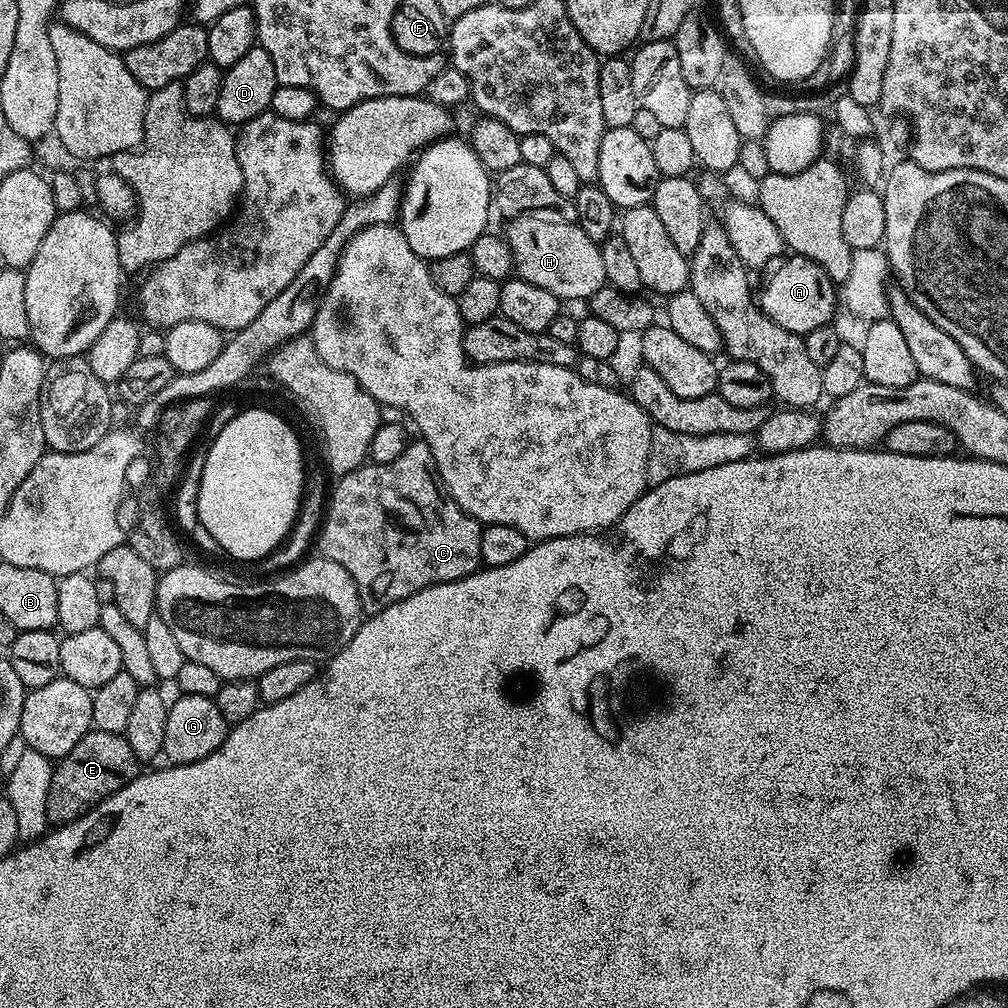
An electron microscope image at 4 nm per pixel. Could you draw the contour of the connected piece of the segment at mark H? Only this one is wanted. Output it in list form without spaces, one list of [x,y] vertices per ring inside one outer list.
[[[540,214],[520,216],[517,220],[507,221],[506,239],[512,257],[516,260],[515,275],[526,282],[534,282],[534,286],[542,286],[542,290],[550,290],[562,302],[568,300],[588,300],[600,287],[605,287],[606,270],[602,266],[600,244],[589,238],[574,222],[561,222],[556,218],[545,218]]]

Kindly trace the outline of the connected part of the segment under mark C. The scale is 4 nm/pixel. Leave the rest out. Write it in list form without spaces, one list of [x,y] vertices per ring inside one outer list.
[[[406,446],[394,462],[386,462],[385,465],[365,462],[360,468],[339,477],[335,483],[336,489],[333,492],[331,489],[318,533],[319,555],[330,562],[338,562],[338,566],[354,578],[365,617],[377,616],[382,610],[430,586],[461,580],[480,571],[482,525],[466,514],[458,502],[454,502],[442,482],[442,474],[438,474],[434,454],[426,450],[411,452]]]

